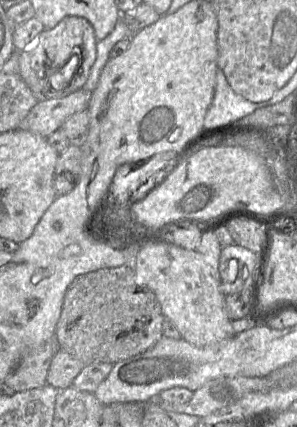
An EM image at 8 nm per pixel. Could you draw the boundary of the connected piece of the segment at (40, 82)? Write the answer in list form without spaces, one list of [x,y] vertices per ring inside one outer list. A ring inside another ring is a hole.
[[[77,16],[64,17],[54,28],[44,29],[34,43],[18,52],[19,74],[38,101],[59,99],[82,89],[88,80],[97,57],[97,39],[90,22]],[[67,61],[75,65],[71,84],[63,90],[54,90],[49,83],[49,68],[62,68]]]

